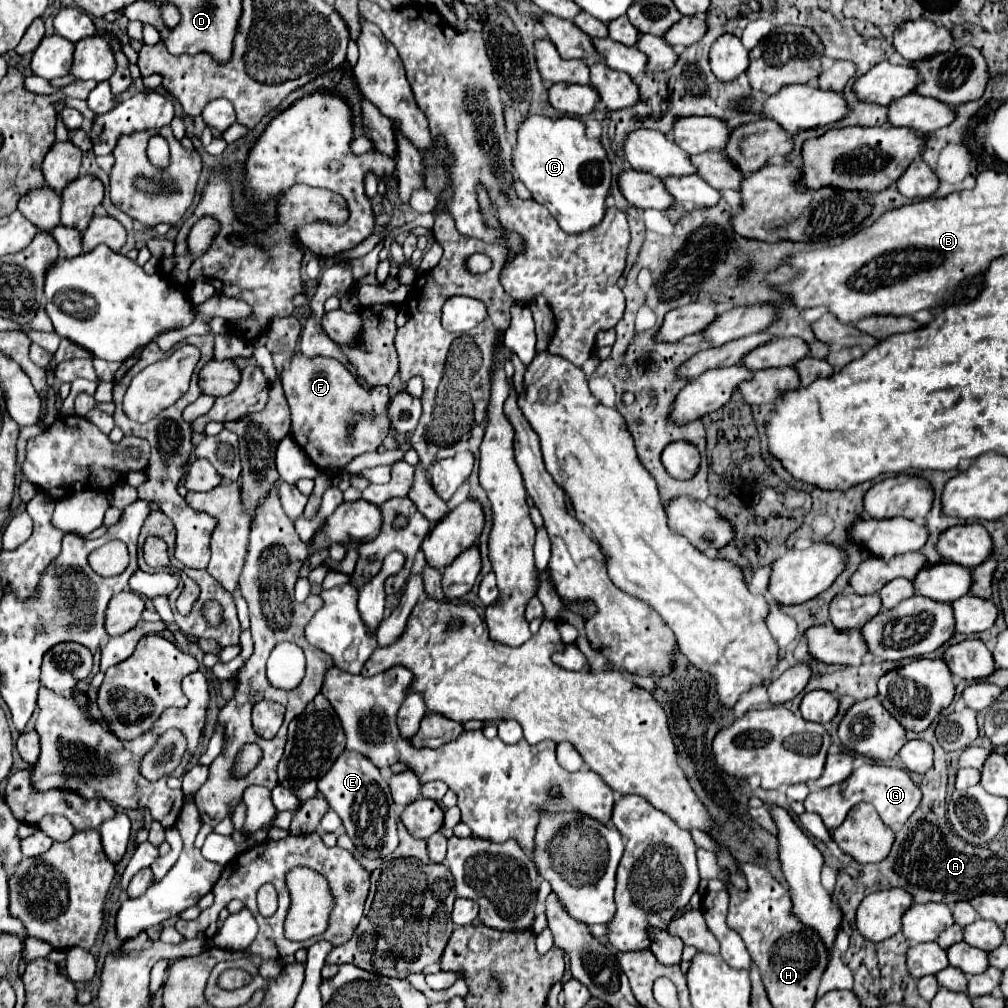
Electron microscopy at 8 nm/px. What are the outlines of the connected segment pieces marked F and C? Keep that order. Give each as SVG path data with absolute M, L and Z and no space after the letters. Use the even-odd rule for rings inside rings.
M295 352L291 366L283 370L281 382L285 388L285 398L291 408L291 436L303 448L303 436L307 442L329 460L327 468L341 470L355 456L373 452L381 446L387 436L387 402L389 388L379 386L373 392L365 392L351 372L333 358L307 358ZM355 424L353 440L347 440L347 426Z
M529 116L517 130L517 148L513 154L515 174L517 178L533 192L533 198L547 206L553 218L559 222L559 226L569 234L587 232L601 224L605 216L605 198L609 196L611 188L611 162L607 158L607 152L597 138L589 138L585 132L585 124L571 116L561 118L549 118L549 116Z

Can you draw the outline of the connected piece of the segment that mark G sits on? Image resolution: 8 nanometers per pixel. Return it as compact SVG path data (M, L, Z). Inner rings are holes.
M863 764L847 780L831 788L811 790L809 796L805 798L805 808L807 812L817 812L823 818L825 826L829 830L835 830L837 826L843 824L847 812L855 804L869 802L875 806L875 810L879 812L879 816L883 818L887 826L891 826L893 830L899 830L901 824L911 818L911 812L915 812L915 808L919 806L919 800L921 800L921 790L911 780L907 770L897 768L897 766L885 766L885 764Z

